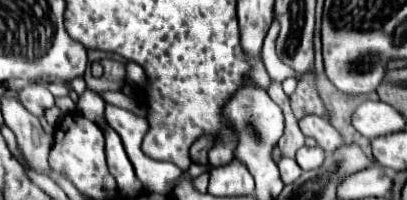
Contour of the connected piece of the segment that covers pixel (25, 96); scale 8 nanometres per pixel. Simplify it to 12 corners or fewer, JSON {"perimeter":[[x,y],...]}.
{"perimeter":[[27,85],[17,93],[17,101],[33,115],[55,103],[45,85]]}

